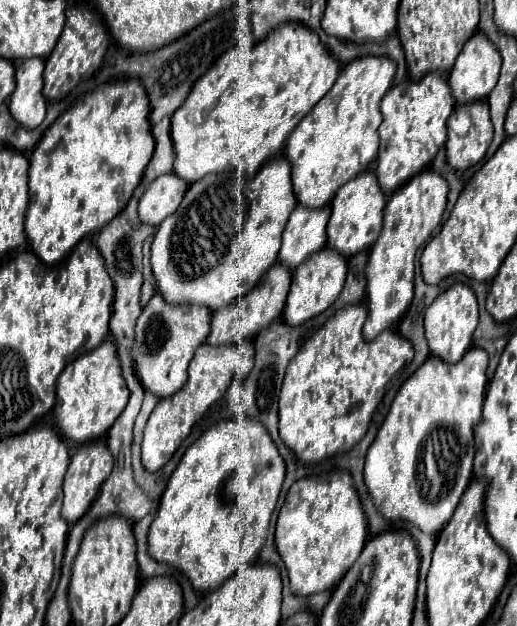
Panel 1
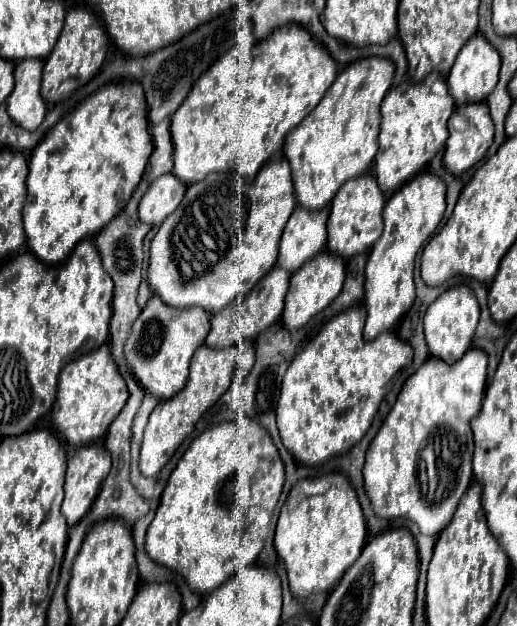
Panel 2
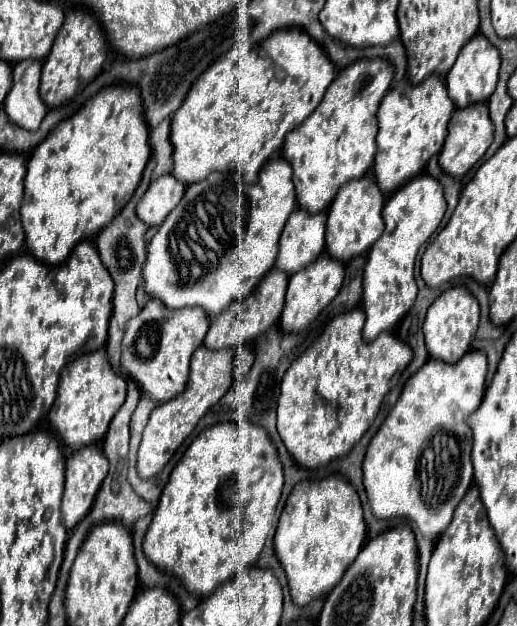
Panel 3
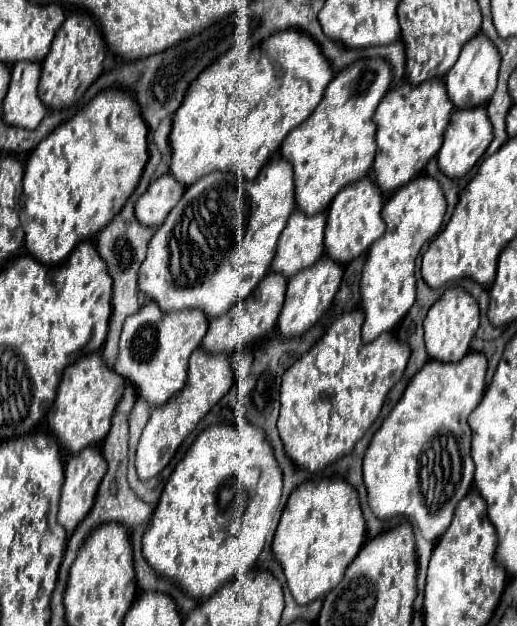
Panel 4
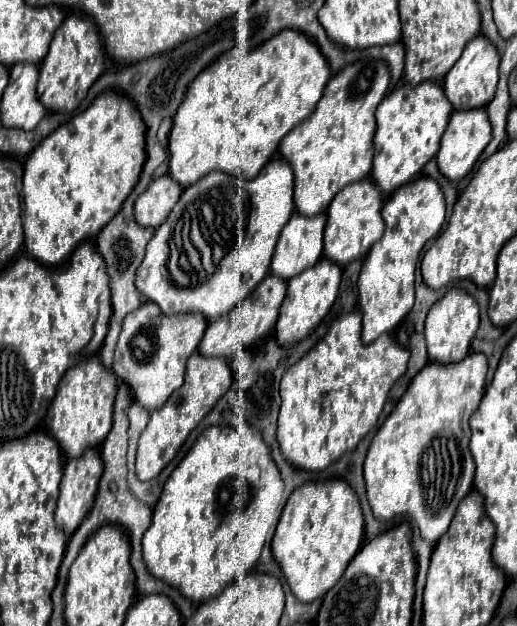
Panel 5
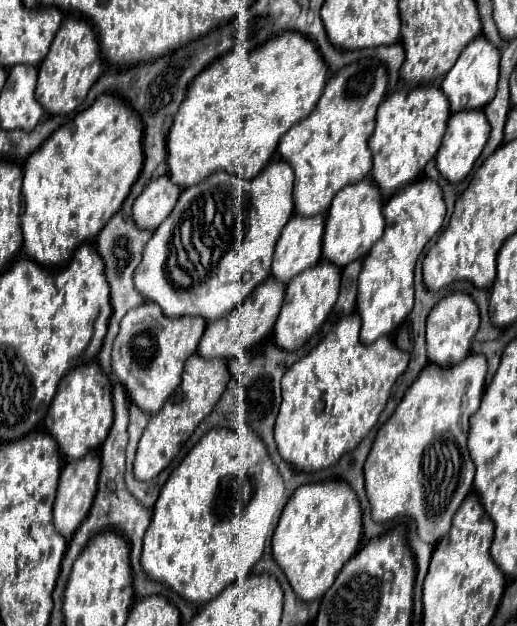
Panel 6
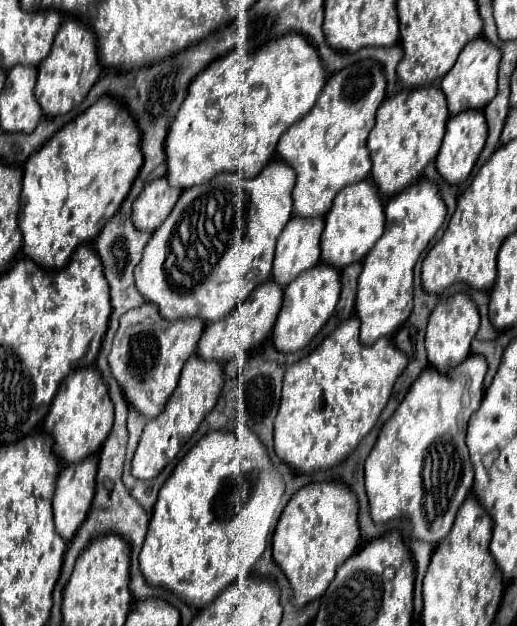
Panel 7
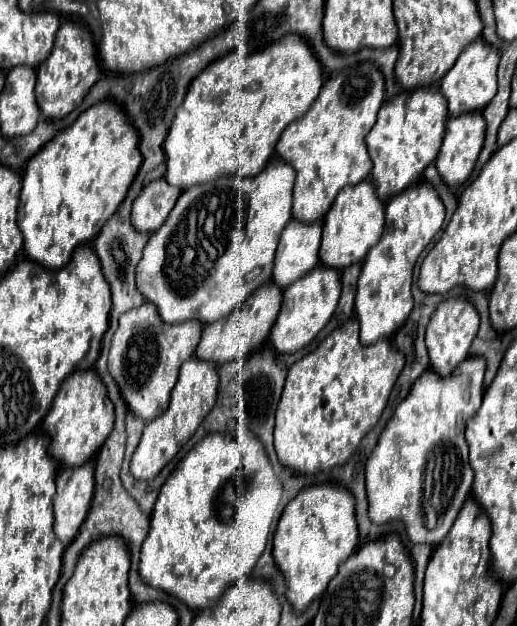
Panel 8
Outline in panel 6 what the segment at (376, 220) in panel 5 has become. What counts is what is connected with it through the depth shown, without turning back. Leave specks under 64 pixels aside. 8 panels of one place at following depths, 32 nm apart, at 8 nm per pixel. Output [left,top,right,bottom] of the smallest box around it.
[324,178,384,268]

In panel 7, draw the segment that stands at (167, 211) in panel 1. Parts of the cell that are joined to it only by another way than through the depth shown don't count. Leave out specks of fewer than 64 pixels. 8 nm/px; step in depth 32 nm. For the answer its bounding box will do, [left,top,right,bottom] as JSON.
[132,176,182,232]

